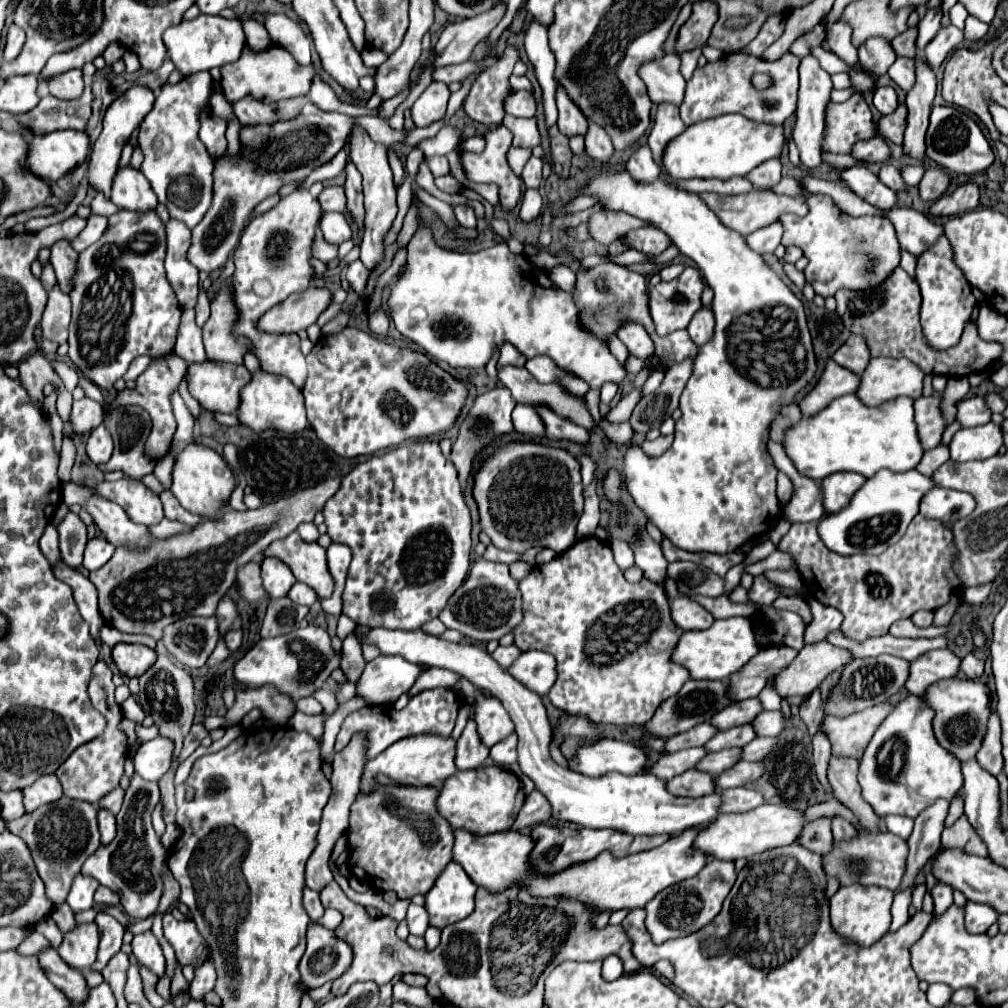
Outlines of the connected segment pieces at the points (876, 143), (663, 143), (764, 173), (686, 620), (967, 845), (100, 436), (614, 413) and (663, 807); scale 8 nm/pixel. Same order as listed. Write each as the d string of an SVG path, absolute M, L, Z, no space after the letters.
M868 139L868 141L856 143L856 147L852 149L852 155L858 159L866 159L868 163L886 163L892 155L892 149L886 143L886 139Z
M660 103L658 113L656 113L654 127L652 127L650 137L648 137L648 147L652 149L652 157L656 159L656 163L658 163L660 167L664 167L664 165L662 165L664 149L666 149L668 143L670 143L672 139L676 139L684 129L686 129L686 125L684 125L682 119L680 119L678 107L672 107L670 103Z
M770 159L768 163L762 163L760 167L756 167L756 171L748 173L746 179L748 179L756 189L760 189L760 191L766 191L766 189L772 191L772 189L780 183L780 179L782 179L780 169L782 169L780 159Z
M676 597L670 601L670 609L672 609L672 619L678 627L682 627L684 631L690 629L706 629L714 623L714 617L710 611L706 611L704 607L700 607L698 603L692 603L686 597Z
M964 815L952 827L944 829L942 847L962 849L964 853L970 853L970 855L988 857L988 849L984 847L984 841L980 841L976 831L972 831L972 825L968 823L968 819L964 819Z
M98 425L92 435L86 441L86 453L88 457L98 465L106 463L112 455L112 435L104 425Z
M634 389L634 391L630 391L628 395L624 395L622 397L622 401L608 413L608 419L610 421L628 421L628 415L632 413L632 409L634 409L634 405L638 403L642 399L642 389Z
M368 629L354 631L356 639L364 645L374 645L382 655L400 655L410 663L426 663L432 667L450 669L462 677L466 677L478 689L486 689L492 697L496 697L510 719L516 725L518 733L518 765L524 775L528 775L536 787L546 795L552 805L552 817L560 821L570 821L588 829L614 829L620 833L628 833L632 837L640 835L678 835L690 827L708 825L716 819L720 807L720 795L708 797L678 797L666 789L666 781L652 775L604 775L604 777L586 777L572 769L562 769L550 757L550 741L552 741L552 725L546 717L546 707L542 699L524 687L516 677L508 673L508 669L500 667L494 657L472 643L452 643L442 639L440 635L430 635L422 629L406 631L390 631L390 629Z

